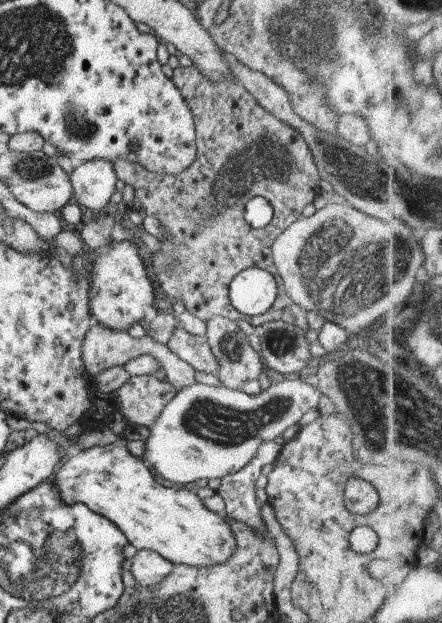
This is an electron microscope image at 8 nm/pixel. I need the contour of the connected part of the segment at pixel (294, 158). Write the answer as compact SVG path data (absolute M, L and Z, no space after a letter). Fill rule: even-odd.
M194 65L186 67L186 70L173 69L172 82L177 86L178 92L182 95L187 105L192 102L198 106L198 116L193 120L202 120L200 124L210 124L210 134L218 128L228 130L228 136L194 136L195 148L192 164L180 174L167 175L158 172L148 172L142 168L137 161L128 162L125 157L121 157L114 162L117 179L124 182L126 186L132 186L134 196L140 206L148 216L154 216L162 228L163 240L160 240L160 250L152 253L150 262L156 280L158 280L158 290L162 290L164 295L164 306L168 308L170 302L181 301L185 311L190 312L200 320L207 321L212 316L223 316L232 321L244 320L253 327L260 326L265 322L282 321L300 330L308 330L306 322L306 311L290 300L280 276L274 268L274 262L270 257L270 247L274 239L283 231L294 224L295 220L301 217L300 212L306 204L312 203L314 197L321 193L319 188L319 176L312 162L312 154L302 140L302 136L286 126L284 122L278 121L266 112L254 97L237 81L233 79L218 80L210 82L206 76ZM254 197L265 198L273 208L272 218L264 228L250 228L243 220L242 209L247 200ZM248 267L266 270L276 282L276 297L272 306L258 316L246 316L239 313L228 300L227 288L230 281L238 272Z

